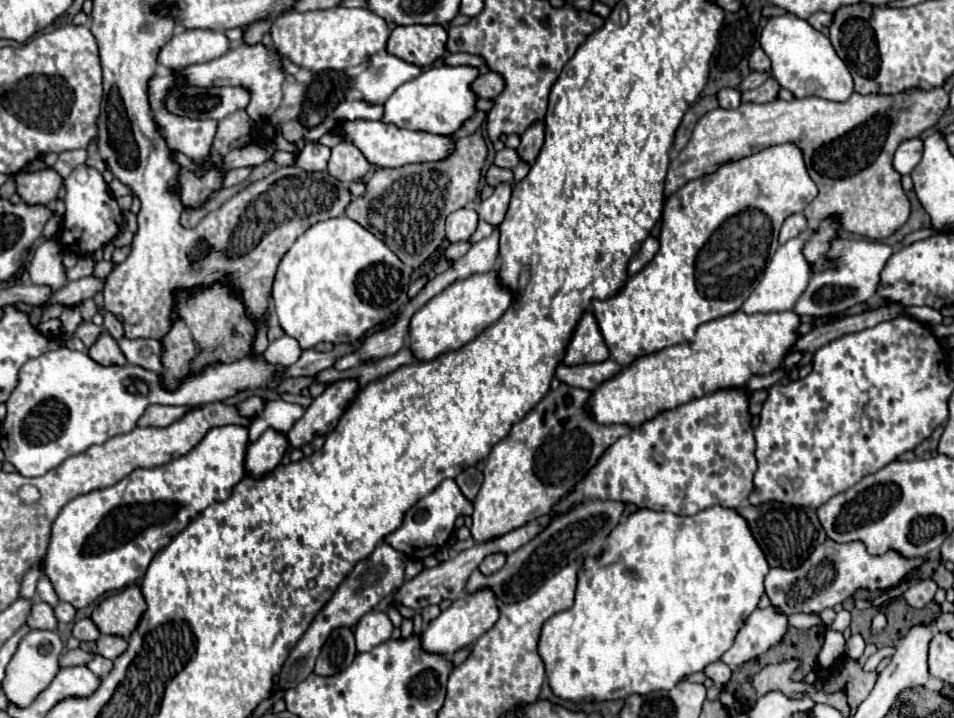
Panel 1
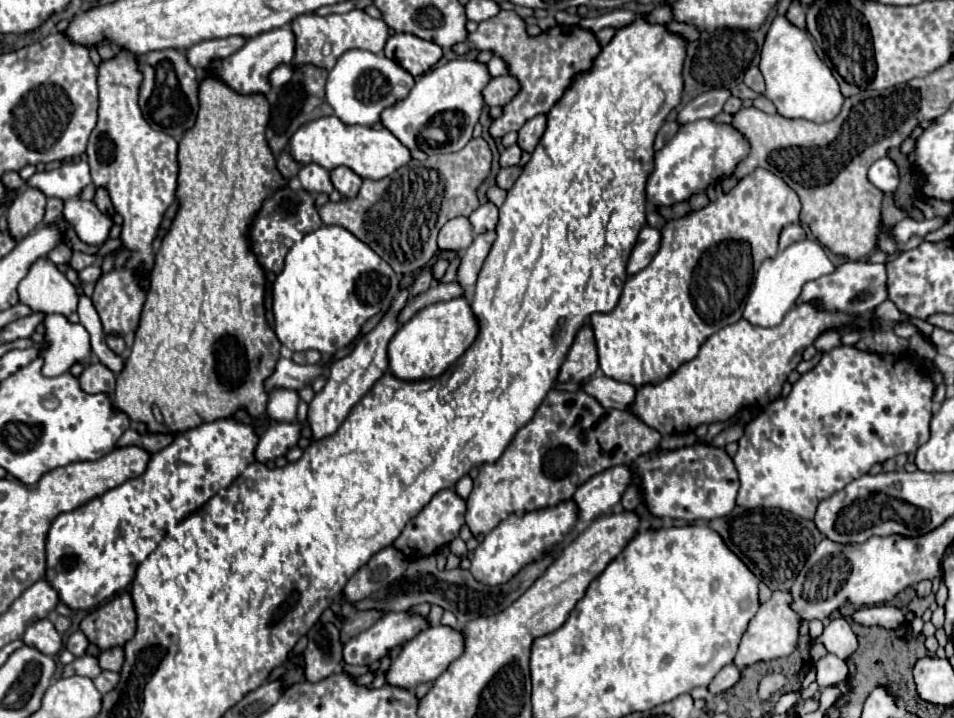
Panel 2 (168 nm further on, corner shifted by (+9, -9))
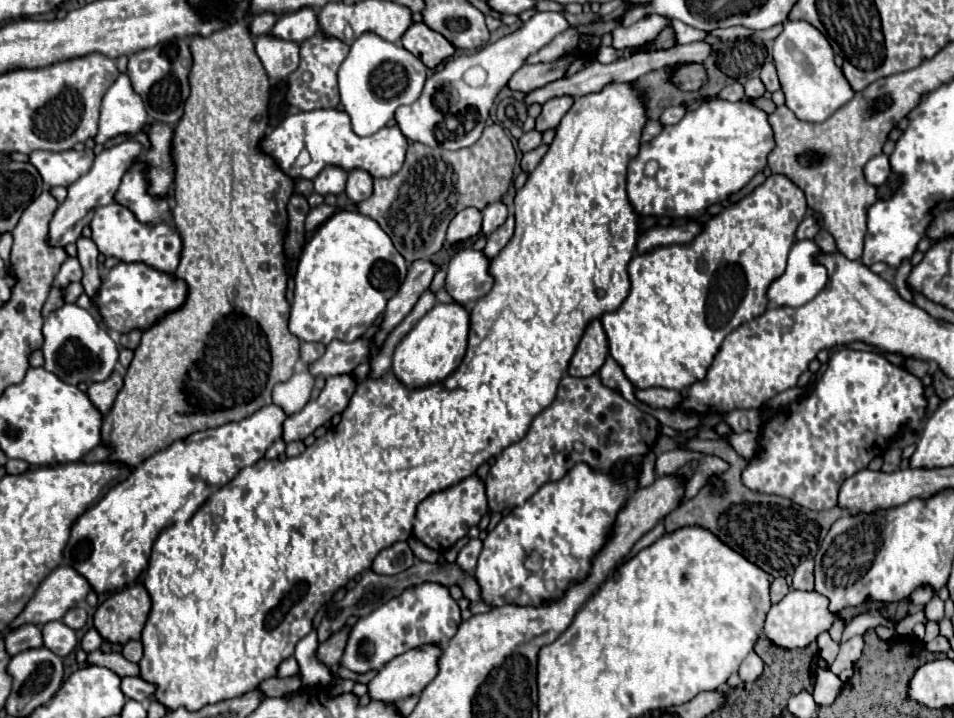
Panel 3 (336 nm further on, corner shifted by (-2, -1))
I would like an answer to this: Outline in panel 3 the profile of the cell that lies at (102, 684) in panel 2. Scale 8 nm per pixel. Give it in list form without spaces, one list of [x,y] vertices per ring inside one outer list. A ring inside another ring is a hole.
[[[124,676],[122,678],[122,692],[128,696],[128,698],[132,698],[132,700],[138,700],[138,702],[142,702],[142,700],[148,700],[152,694],[154,694],[154,686],[152,684],[148,684],[148,682],[144,682],[142,678],[138,678],[138,676]]]

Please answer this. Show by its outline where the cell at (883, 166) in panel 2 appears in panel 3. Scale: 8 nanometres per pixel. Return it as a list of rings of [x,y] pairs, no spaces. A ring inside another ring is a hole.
[[[880,154],[880,156],[872,158],[864,168],[866,180],[874,186],[882,186],[888,180],[890,174],[892,174],[892,168],[890,168],[890,160],[888,160],[886,154]]]

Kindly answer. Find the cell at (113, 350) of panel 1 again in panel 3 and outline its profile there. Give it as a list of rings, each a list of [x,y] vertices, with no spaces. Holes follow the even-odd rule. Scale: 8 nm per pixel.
[[[114,370],[114,372],[110,374],[110,378],[98,382],[98,384],[90,384],[88,396],[90,396],[90,400],[94,402],[94,406],[96,406],[102,414],[106,414],[106,412],[112,408],[116,396],[118,396],[118,392],[120,392],[120,388],[122,388],[122,376]]]

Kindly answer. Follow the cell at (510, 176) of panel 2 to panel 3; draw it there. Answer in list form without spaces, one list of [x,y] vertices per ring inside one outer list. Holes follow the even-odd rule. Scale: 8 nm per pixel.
[[[538,146],[538,148],[530,150],[530,152],[526,152],[526,154],[522,156],[522,162],[520,162],[522,170],[524,170],[524,172],[532,172],[532,170],[538,166],[538,162],[544,158],[546,150],[548,150],[548,146]]]

